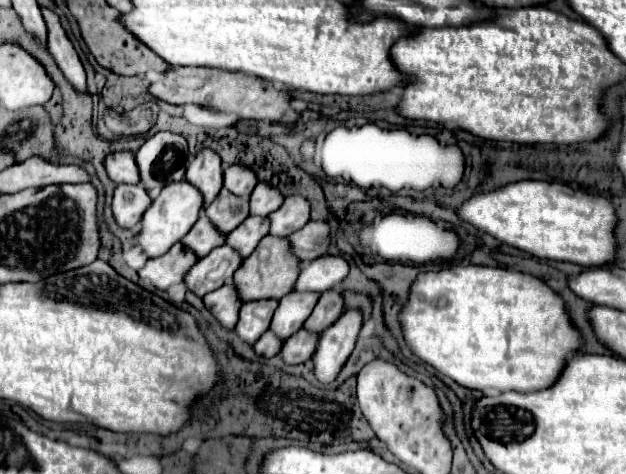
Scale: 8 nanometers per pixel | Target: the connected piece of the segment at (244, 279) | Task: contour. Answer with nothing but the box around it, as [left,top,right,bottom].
[232,235,300,303]

